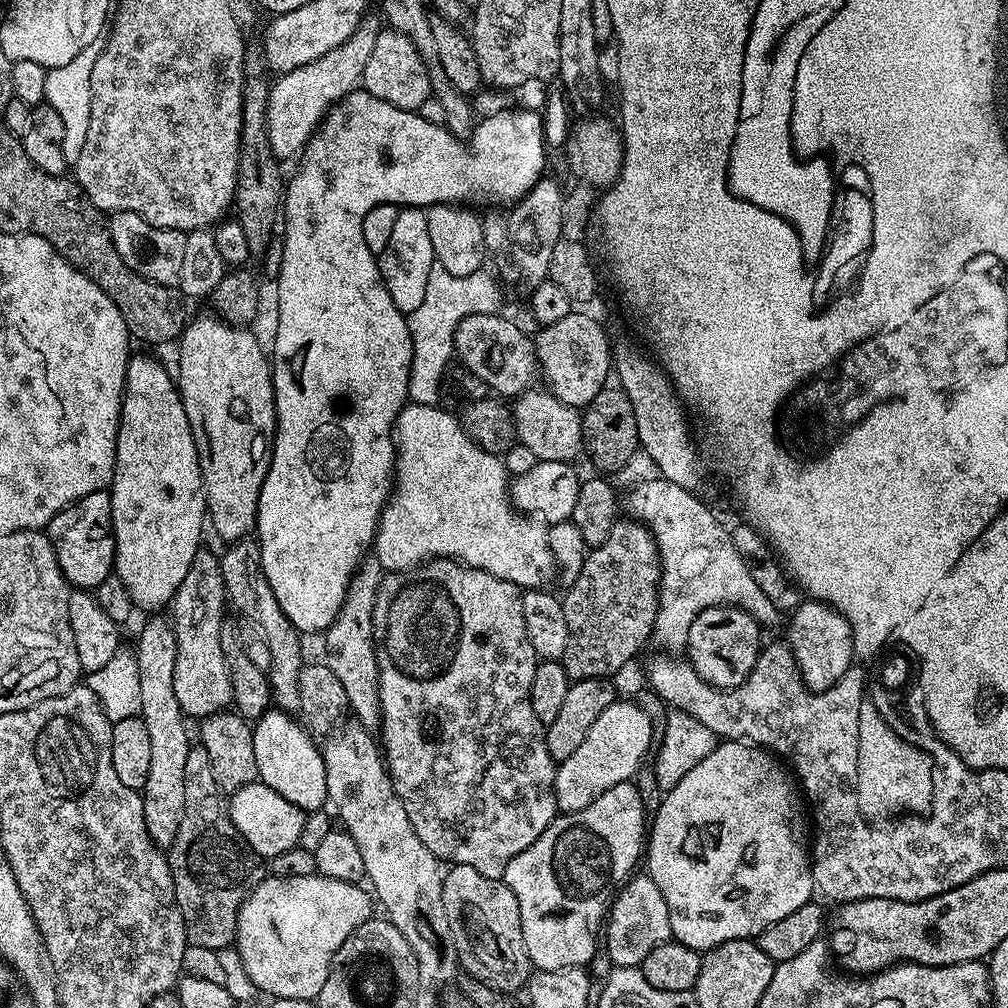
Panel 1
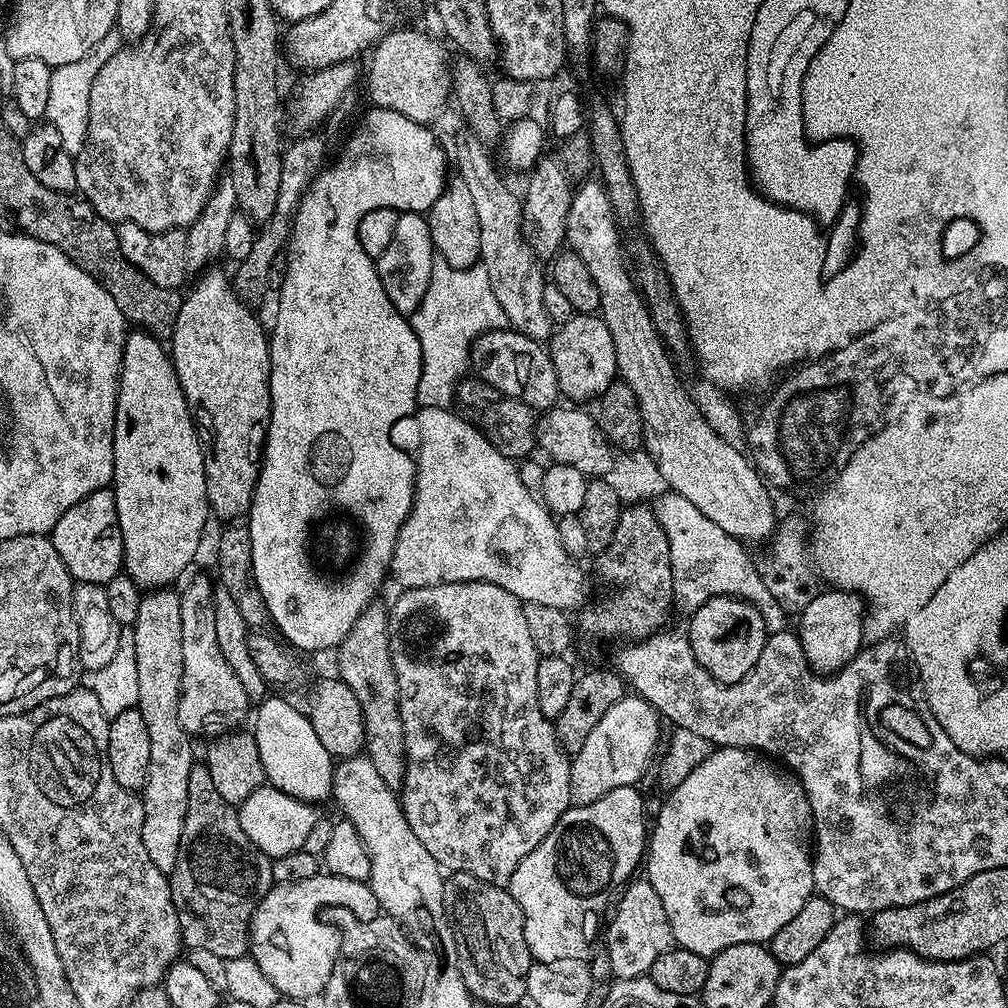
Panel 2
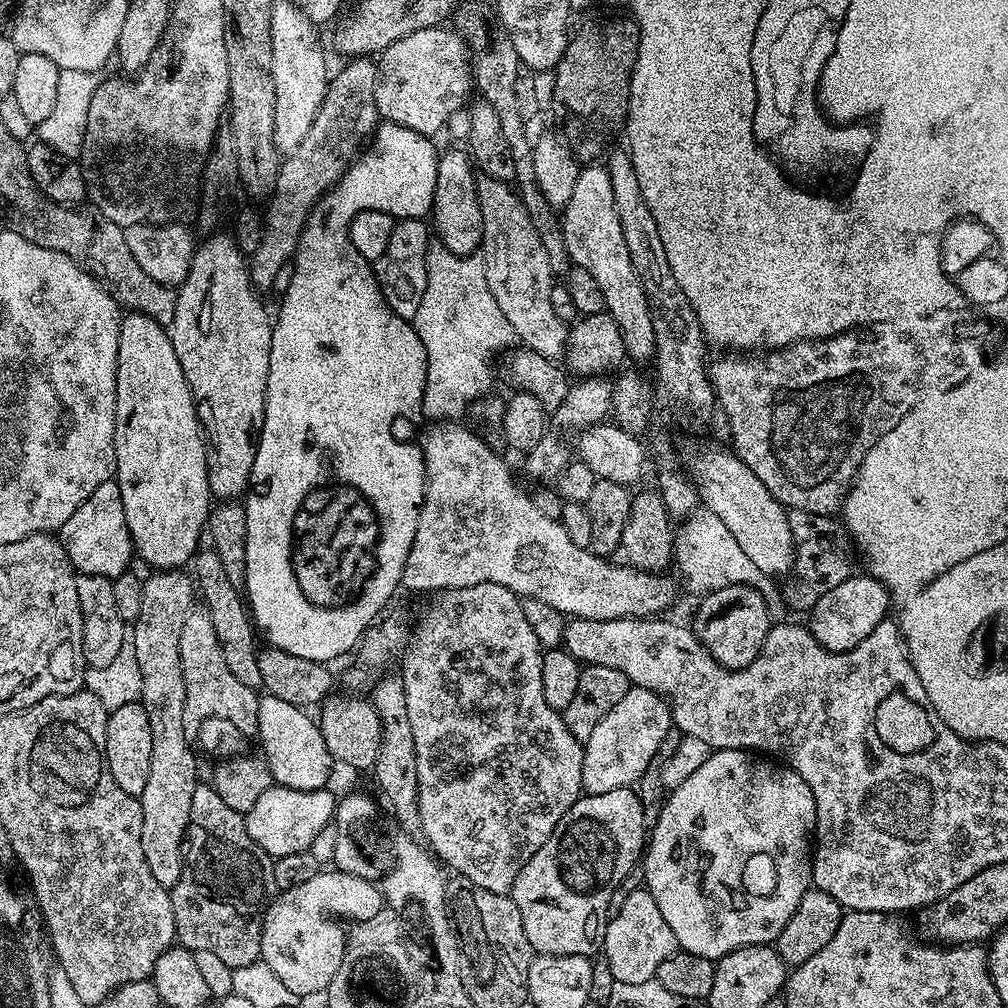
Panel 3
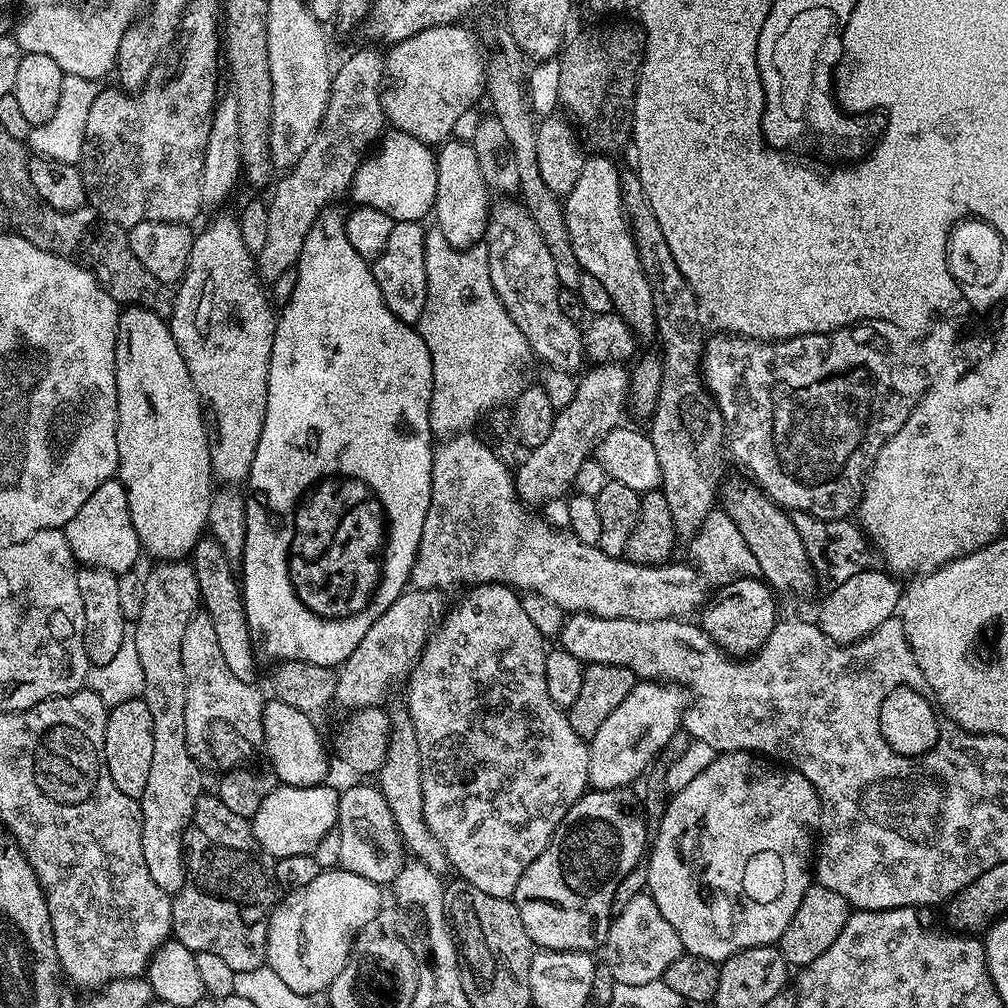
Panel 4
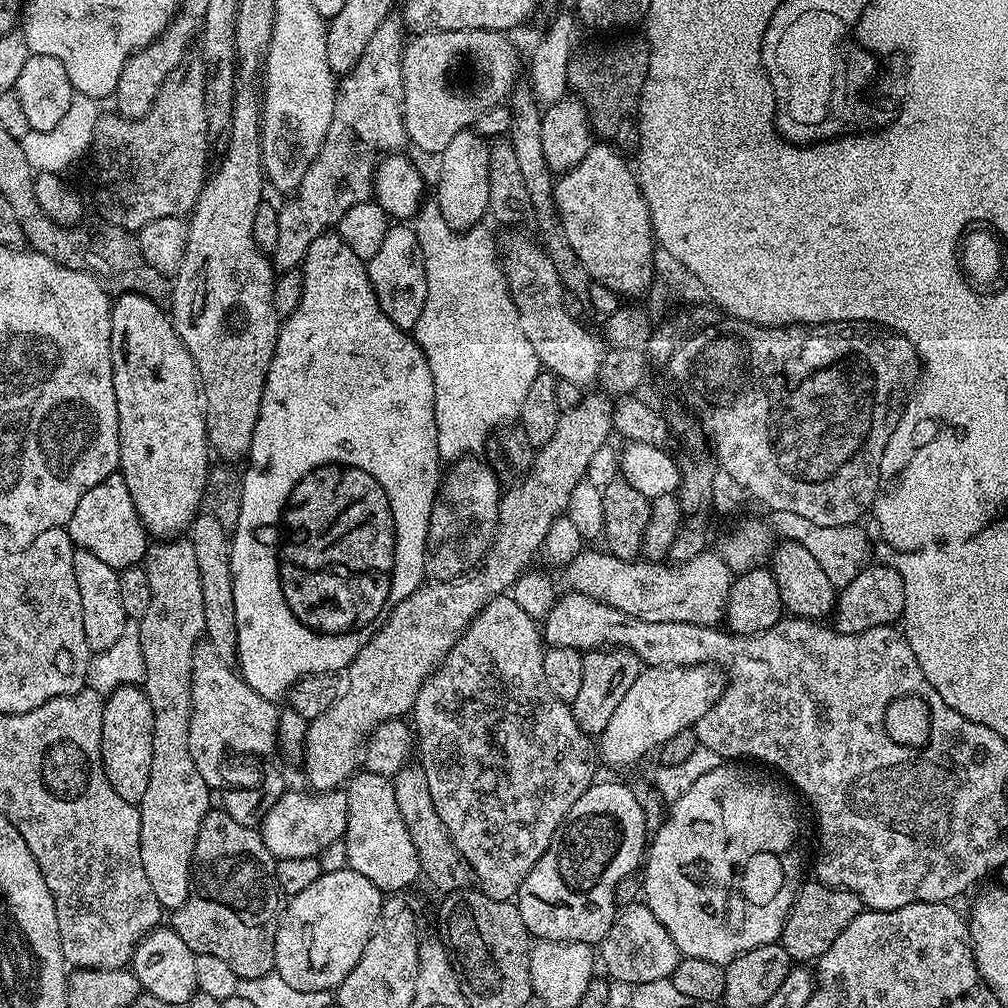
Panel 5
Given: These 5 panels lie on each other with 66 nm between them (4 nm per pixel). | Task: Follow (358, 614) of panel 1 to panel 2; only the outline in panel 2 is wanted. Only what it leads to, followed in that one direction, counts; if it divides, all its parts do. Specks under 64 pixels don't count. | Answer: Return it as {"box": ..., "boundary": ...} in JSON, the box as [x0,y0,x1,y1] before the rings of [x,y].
{"box":[335,606,408,790],"boundary":[[[369,606],[358,622],[354,622],[350,634],[346,634],[346,638],[338,645],[335,671],[339,679],[344,680],[350,690],[354,690],[354,698],[358,698],[358,706],[362,706],[364,742],[370,762],[374,762],[386,786],[400,790],[404,786],[408,765],[400,713],[400,687],[394,674],[394,648],[388,634],[388,612],[376,607]]]}

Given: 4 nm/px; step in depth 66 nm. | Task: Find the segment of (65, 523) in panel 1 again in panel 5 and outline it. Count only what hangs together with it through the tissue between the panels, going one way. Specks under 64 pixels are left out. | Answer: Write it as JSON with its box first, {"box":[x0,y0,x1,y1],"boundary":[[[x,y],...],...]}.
{"box":[66,474,150,569],"boundary":[[[119,474],[107,476],[98,486],[86,490],[66,525],[73,545],[94,554],[114,569],[137,567],[147,557],[150,537],[134,510],[134,498]]]}

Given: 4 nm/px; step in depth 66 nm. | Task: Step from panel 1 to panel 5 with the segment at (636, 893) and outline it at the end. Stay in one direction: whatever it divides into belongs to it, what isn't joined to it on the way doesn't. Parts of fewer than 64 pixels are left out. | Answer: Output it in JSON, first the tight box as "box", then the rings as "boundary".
{"box":[598,903,682,984],"boundary":[[[639,903],[628,904],[625,908],[623,905],[617,911],[606,938],[598,946],[599,963],[600,960],[604,963],[613,981],[622,984],[667,980],[682,958],[678,946],[674,946],[674,938],[666,934],[666,926],[654,918],[654,910],[650,910],[647,903]]]}

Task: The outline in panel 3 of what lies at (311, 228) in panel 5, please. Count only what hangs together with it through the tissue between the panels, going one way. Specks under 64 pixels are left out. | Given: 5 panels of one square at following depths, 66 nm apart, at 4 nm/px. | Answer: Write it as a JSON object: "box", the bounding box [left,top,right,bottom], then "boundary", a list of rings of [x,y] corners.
{"box":[248,58,378,289],"boundary":[[[352,58],[345,64],[348,65],[337,76],[335,73],[329,79],[324,101],[314,118],[314,126],[310,126],[310,134],[302,138],[302,146],[287,153],[280,161],[276,187],[267,201],[268,212],[266,208],[263,213],[262,246],[250,253],[248,275],[257,289],[271,289],[278,270],[282,270],[282,266],[289,264],[296,255],[300,235],[313,206],[343,178],[344,171],[352,165],[378,127],[375,106],[377,65],[368,58]]]}

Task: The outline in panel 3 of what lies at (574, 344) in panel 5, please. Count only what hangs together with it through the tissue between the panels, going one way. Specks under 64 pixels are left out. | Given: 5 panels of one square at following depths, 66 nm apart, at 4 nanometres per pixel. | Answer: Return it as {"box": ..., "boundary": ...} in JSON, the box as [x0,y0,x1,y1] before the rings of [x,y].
{"box":[476,175,569,361],"boundary":[[[481,175],[477,179],[476,189],[482,210],[480,242],[490,294],[494,294],[494,302],[498,302],[506,322],[514,326],[516,339],[525,349],[559,361],[568,347],[569,325],[554,314],[554,305],[550,303],[554,275],[539,232],[531,222],[530,214],[526,214],[526,206],[520,201],[519,191],[515,187],[503,180]]]}

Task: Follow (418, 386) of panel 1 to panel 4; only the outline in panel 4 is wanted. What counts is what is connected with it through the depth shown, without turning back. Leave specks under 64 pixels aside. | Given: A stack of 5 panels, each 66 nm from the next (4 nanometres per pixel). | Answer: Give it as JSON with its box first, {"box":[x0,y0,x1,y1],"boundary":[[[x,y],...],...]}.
{"box":[418,226,534,438],"boundary":[[[432,226],[425,231],[424,249],[426,306],[422,306],[418,331],[422,342],[426,342],[426,350],[430,350],[434,370],[428,417],[433,437],[451,438],[475,429],[488,413],[517,400],[520,391],[526,387],[528,363],[533,363],[534,357],[526,338],[522,338],[522,330],[518,330],[518,326],[514,326],[514,318],[506,314],[506,306],[502,306],[494,290],[494,282],[490,282],[488,250],[483,243],[474,244],[471,248],[455,248]]]}

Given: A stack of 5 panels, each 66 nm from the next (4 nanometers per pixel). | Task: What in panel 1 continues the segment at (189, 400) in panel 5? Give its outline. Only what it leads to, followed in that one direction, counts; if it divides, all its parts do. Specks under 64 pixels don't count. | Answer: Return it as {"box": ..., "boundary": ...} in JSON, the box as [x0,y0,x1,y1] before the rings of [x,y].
{"box":[110,355,206,614],"boundary":[[[129,355],[128,369],[126,370],[126,382],[124,383],[124,401],[120,411],[120,425],[118,426],[118,438],[116,439],[116,472],[112,475],[110,485],[110,495],[112,498],[112,529],[116,539],[116,562],[114,574],[122,578],[122,586],[130,590],[130,598],[137,609],[140,608],[144,614],[156,614],[161,610],[167,609],[171,605],[174,594],[178,586],[182,586],[182,578],[186,578],[186,570],[198,559],[201,551],[200,535],[206,532],[206,505],[204,503],[204,479],[200,473],[200,459],[196,443],[190,430],[190,422],[186,418],[186,410],[182,406],[182,398],[177,381],[155,360],[152,356]]]}

